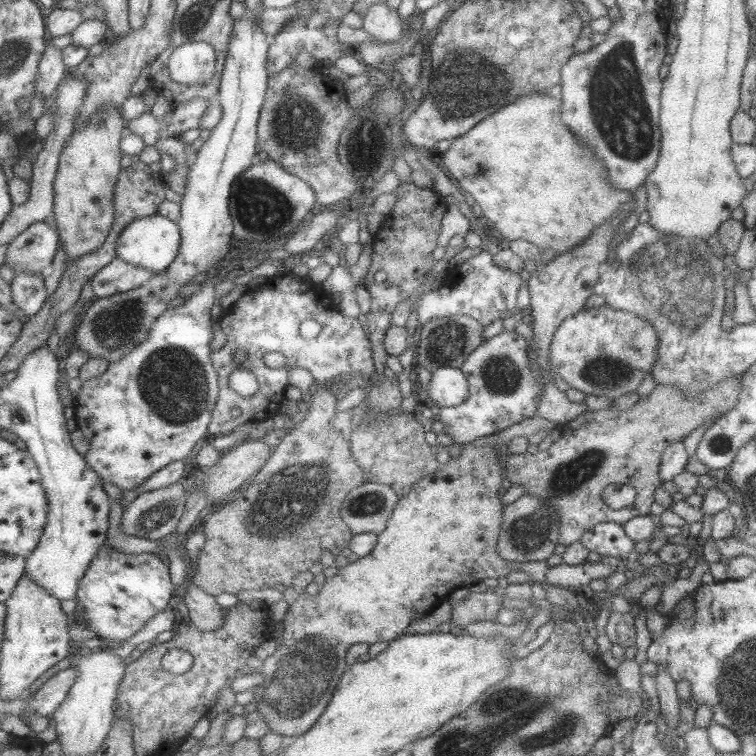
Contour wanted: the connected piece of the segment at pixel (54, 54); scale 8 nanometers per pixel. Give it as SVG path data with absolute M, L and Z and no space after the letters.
M50 43L48 51L41 62L40 81L38 81L38 92L46 97L57 94L61 84L71 73L65 61L65 54L60 48Z

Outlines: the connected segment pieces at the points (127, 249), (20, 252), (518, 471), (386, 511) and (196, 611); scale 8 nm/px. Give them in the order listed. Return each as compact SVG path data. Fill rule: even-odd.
M160 213L136 220L124 230L119 242L119 258L131 264L154 270L157 273L168 271L181 254L183 234L179 221Z
M50 221L36 222L20 233L9 245L7 264L20 275L29 273L42 277L48 266L53 266L60 250L61 233Z
M741 376L728 378L712 386L705 394L697 398L689 398L685 393L674 386L657 385L647 398L639 399L632 407L615 407L607 409L586 411L579 414L574 420L563 423L562 438L553 441L547 450L538 451L536 454L508 453L504 456L504 477L508 486L522 486L525 494L540 496L542 502L550 504L558 512L559 543L566 547L582 538L588 532L603 522L614 521L624 525L634 517L651 514L651 504L655 501L656 489L662 485L659 470L662 452L667 444L683 440L700 424L708 422L726 414L738 402L743 388ZM608 484L628 484L636 488L636 498L632 506L614 510L607 506L601 494Z
M368 482L355 488L344 504L344 516L355 535L384 533L398 508L401 496L389 484Z
M192 581L184 599L191 610L194 627L202 631L217 631L225 626L228 612L208 589Z

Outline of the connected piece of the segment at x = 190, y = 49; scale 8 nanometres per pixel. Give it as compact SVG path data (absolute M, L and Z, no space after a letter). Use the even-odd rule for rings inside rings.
M204 42L189 43L178 48L170 59L171 72L176 81L185 85L206 85L216 76L216 50Z

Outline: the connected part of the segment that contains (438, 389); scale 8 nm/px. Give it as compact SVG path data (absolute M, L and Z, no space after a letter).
M441 366L431 374L428 394L438 407L455 407L466 402L469 383L461 369Z

